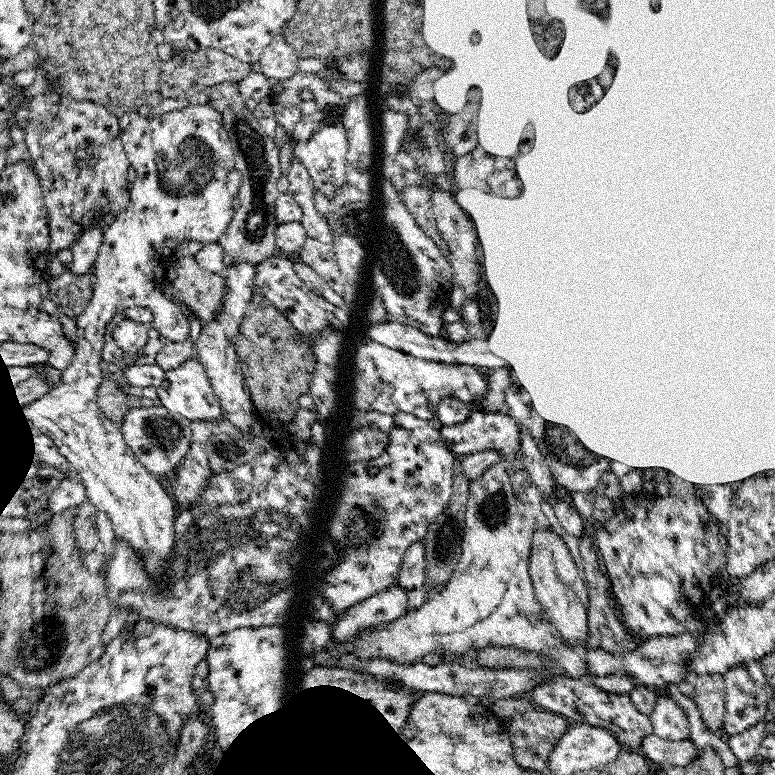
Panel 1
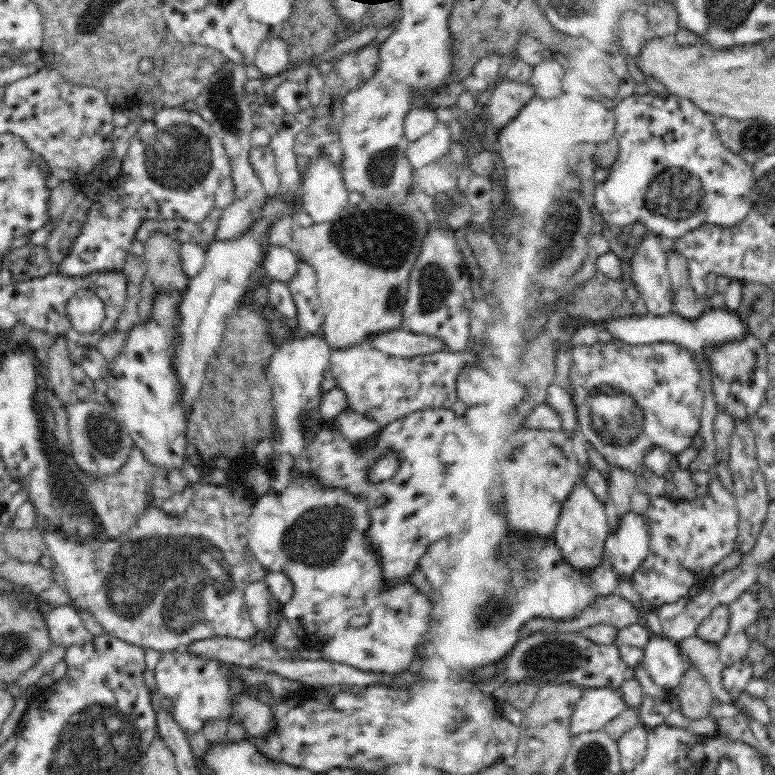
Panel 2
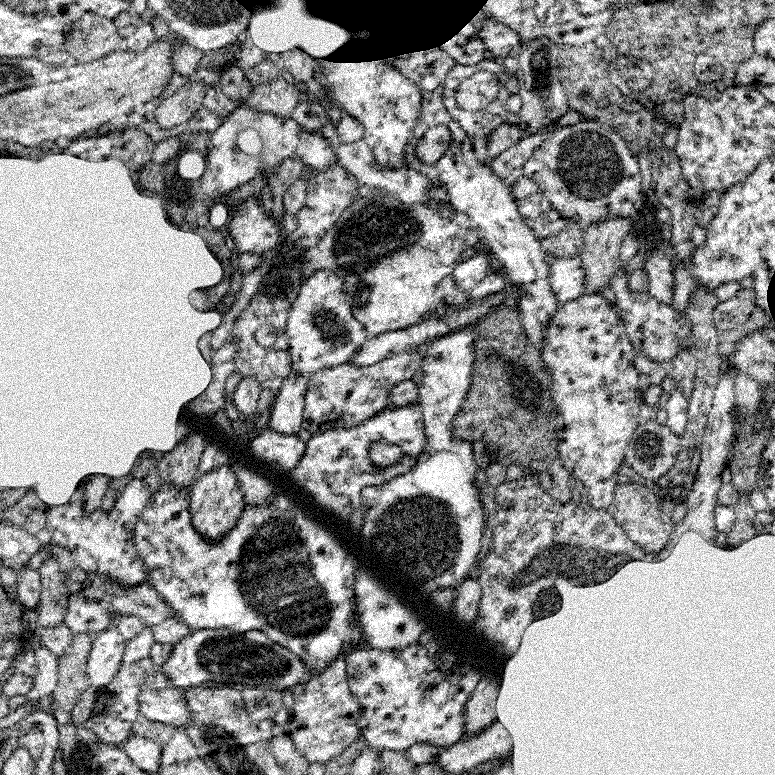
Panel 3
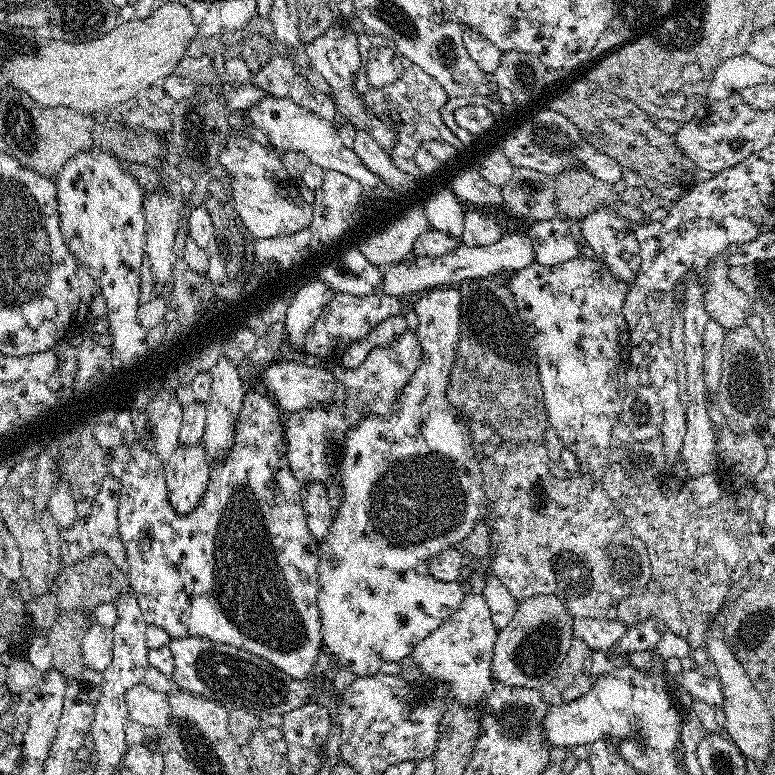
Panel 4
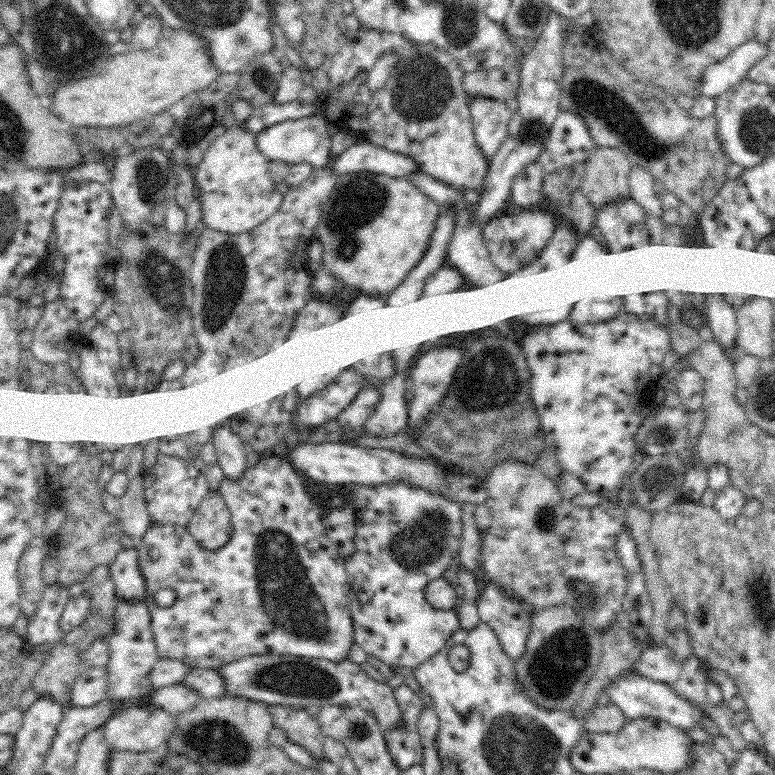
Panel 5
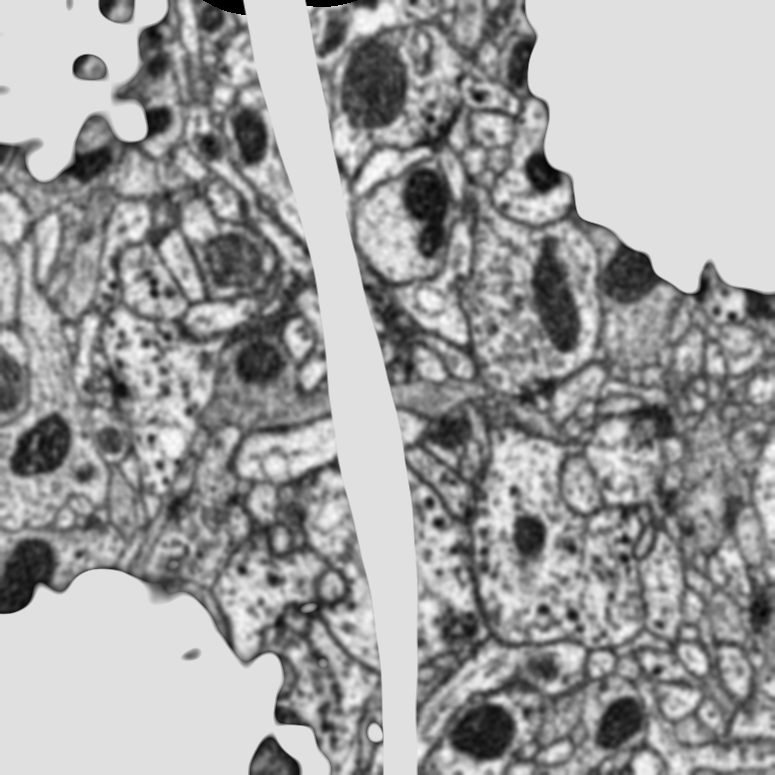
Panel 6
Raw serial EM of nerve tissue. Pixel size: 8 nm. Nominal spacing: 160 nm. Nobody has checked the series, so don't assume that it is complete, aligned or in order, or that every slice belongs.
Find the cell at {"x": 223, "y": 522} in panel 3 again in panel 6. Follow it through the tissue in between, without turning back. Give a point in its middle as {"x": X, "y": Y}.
{"x": 581, "y": 491}

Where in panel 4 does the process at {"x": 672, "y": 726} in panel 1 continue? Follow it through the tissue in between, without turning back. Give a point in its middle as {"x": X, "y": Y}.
{"x": 96, "y": 646}

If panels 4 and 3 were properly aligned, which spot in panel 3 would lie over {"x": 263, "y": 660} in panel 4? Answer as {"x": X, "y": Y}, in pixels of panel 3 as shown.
{"x": 283, "y": 641}

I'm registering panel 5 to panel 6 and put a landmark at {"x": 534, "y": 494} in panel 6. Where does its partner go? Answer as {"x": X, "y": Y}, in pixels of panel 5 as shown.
{"x": 262, "y": 520}

